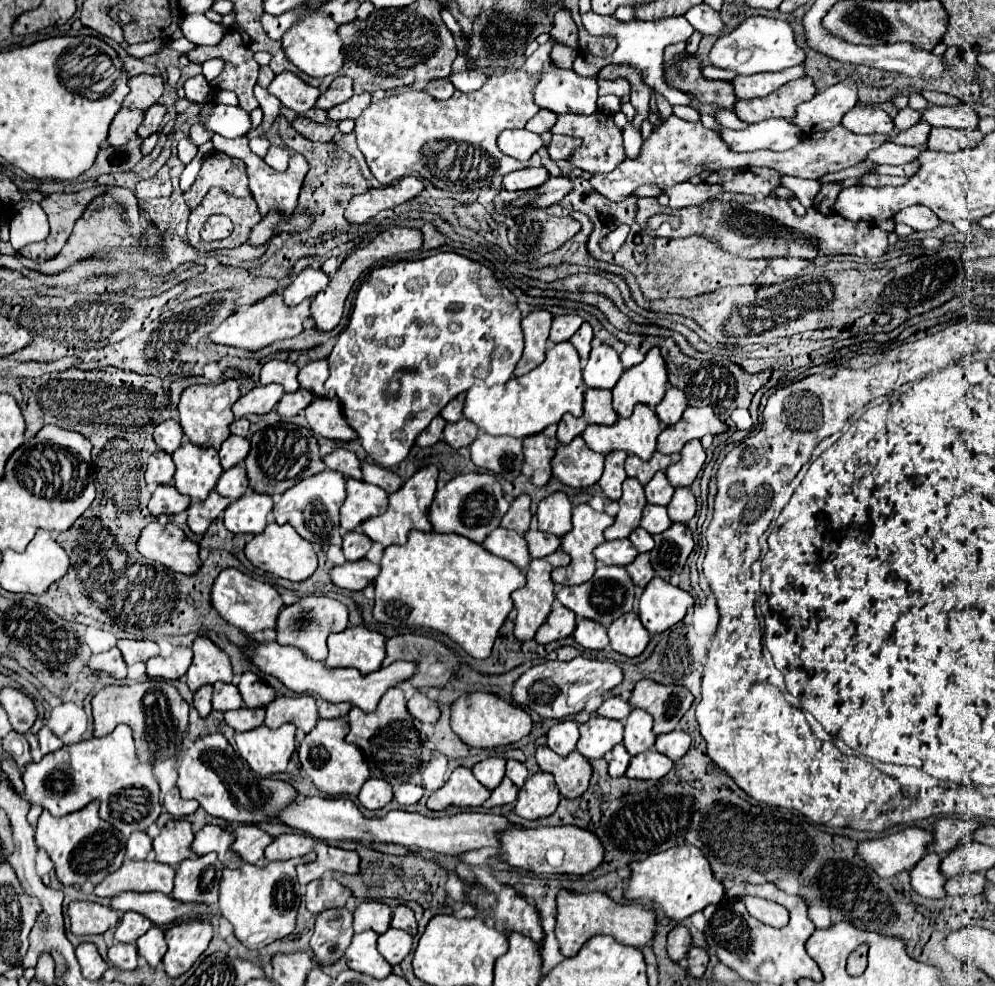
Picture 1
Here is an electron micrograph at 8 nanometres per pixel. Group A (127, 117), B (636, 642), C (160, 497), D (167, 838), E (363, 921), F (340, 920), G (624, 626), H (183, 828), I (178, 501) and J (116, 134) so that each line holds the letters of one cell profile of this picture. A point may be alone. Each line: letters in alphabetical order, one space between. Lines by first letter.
A J
B G
C I
D H
E
F

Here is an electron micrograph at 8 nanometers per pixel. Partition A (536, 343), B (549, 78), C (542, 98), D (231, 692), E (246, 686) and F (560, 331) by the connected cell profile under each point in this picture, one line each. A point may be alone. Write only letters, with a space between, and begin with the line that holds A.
A
B C
D
E
F

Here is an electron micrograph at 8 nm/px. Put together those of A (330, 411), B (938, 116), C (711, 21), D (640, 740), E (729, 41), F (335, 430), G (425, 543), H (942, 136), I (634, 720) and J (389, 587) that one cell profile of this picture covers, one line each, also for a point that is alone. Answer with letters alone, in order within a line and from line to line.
A F
B
C
D I
E
G J
H

